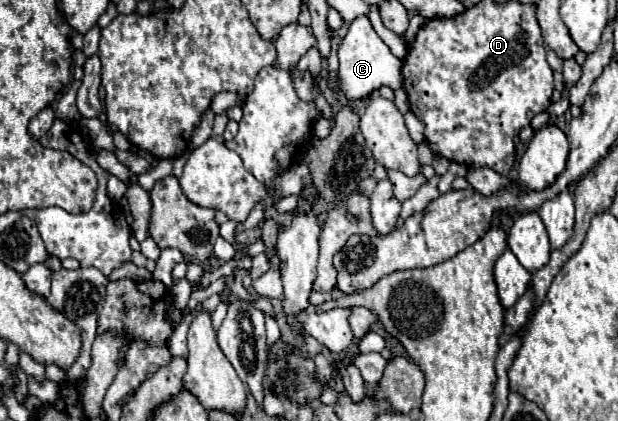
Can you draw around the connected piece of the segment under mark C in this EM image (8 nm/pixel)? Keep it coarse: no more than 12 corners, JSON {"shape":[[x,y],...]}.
{"shape":[[368,16],[338,48],[340,88],[352,102],[382,84],[402,88],[402,60]]}

